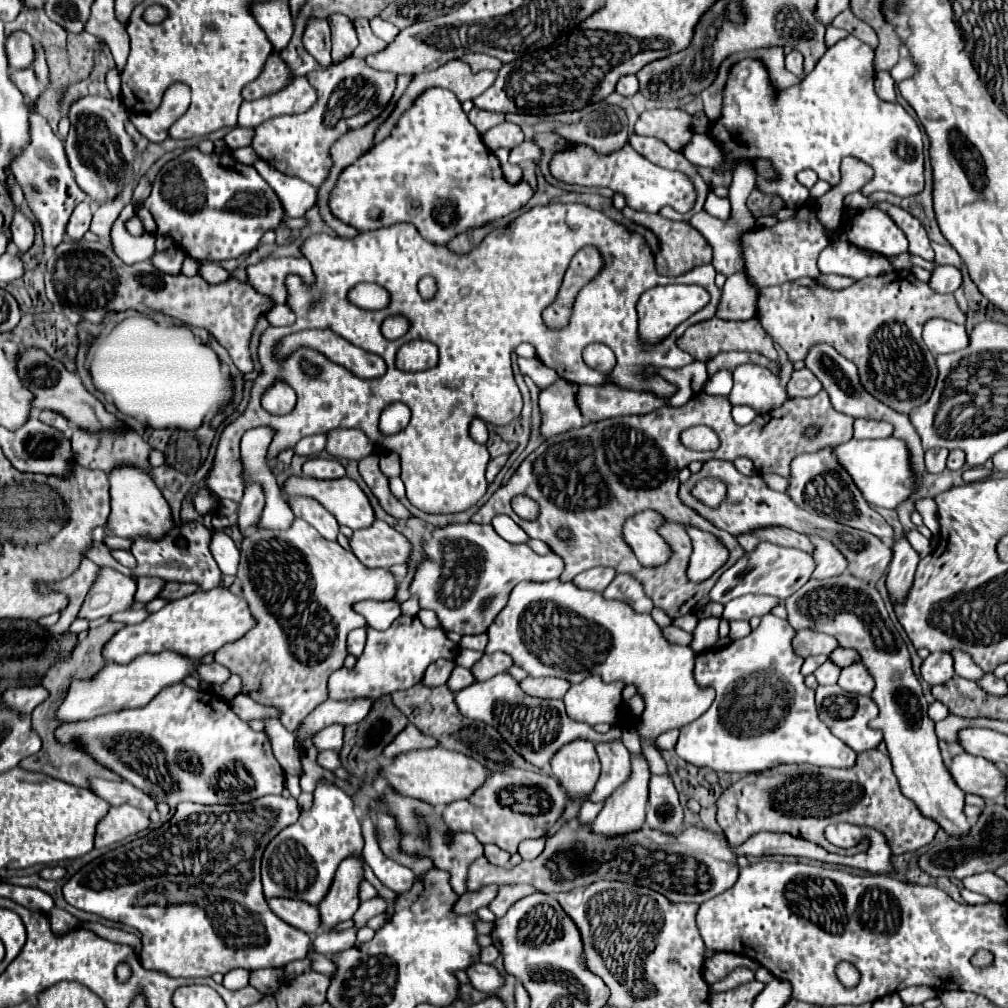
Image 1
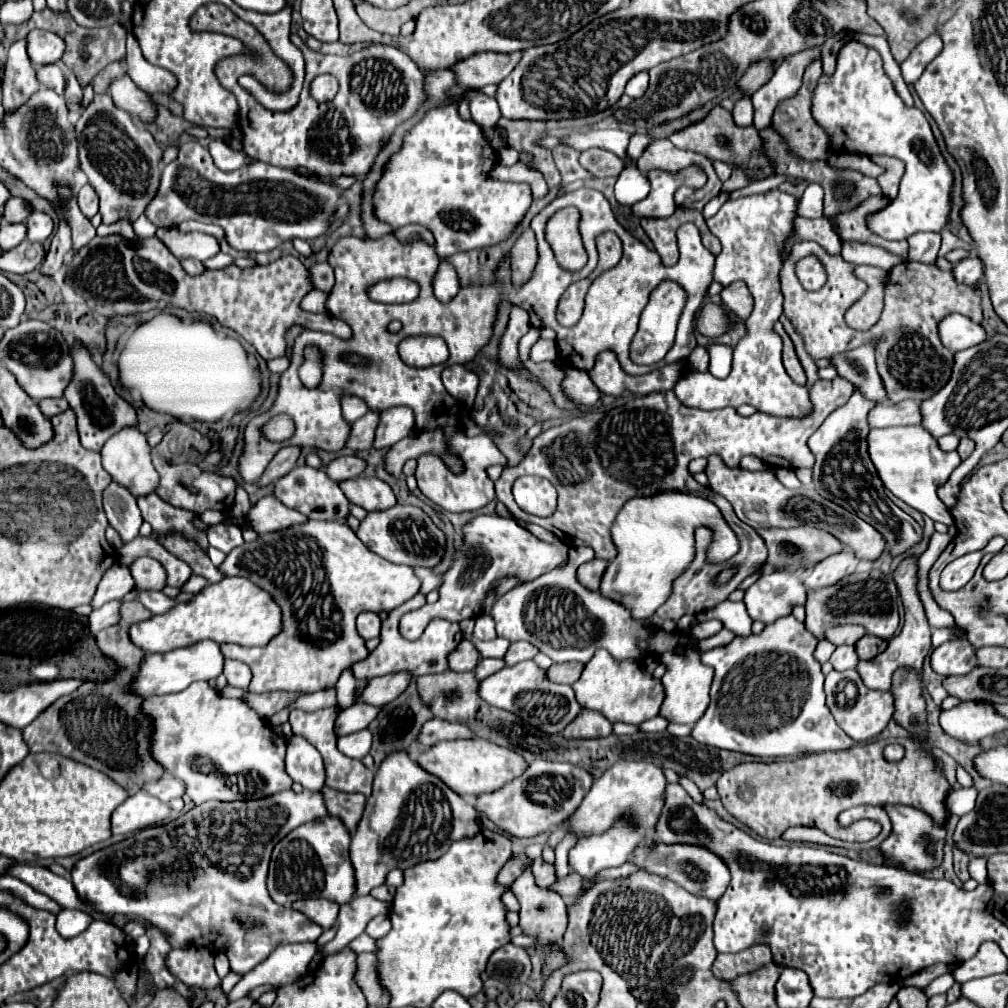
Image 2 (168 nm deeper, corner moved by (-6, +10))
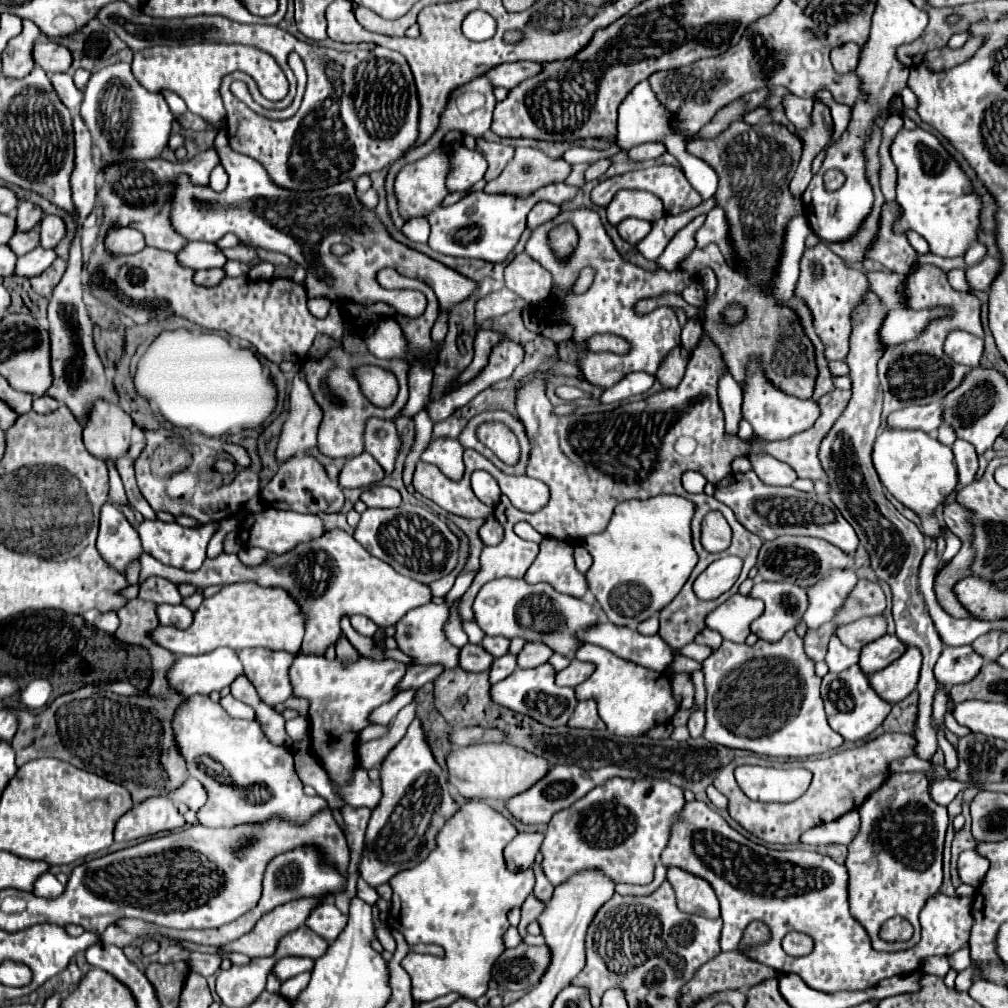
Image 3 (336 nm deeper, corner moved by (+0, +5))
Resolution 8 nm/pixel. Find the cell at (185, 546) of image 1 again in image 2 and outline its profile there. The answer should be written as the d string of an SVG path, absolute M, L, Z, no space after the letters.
M148 493L146 497L138 497L138 507L142 511L144 521L148 521L156 533L162 533L162 531L168 533L170 529L176 529L176 531L184 533L186 537L196 539L202 547L208 549L206 535L192 525L192 517L196 517L194 513L184 511L184 509L176 509L176 507L164 503L156 493L154 495Z

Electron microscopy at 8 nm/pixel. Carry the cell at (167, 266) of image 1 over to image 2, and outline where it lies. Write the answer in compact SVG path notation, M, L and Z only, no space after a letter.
M186 259L186 261L180 261L180 263L182 263L182 267L184 267L184 271L186 271L188 275L202 275L202 273L206 271L204 263L200 263L200 261L196 261L196 259Z

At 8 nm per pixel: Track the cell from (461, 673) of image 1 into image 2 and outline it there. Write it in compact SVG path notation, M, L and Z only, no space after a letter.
M480 659L478 667L476 667L474 671L476 671L476 677L482 681L482 679L486 679L486 677L498 673L504 665L506 665L504 659Z

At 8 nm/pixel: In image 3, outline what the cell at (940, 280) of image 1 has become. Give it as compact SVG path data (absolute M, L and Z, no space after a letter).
M986 256L978 264L966 268L966 282L972 290L988 290L998 270L1000 270L1000 262L996 258Z

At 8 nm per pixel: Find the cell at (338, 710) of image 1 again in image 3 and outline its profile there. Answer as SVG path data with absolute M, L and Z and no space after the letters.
M408 666L406 674L398 682L398 692L410 690L410 688L418 690L426 682L432 682L440 672L442 672L442 666Z

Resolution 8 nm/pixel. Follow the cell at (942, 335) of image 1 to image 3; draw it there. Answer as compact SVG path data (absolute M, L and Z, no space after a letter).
M954 330L946 336L944 342L944 352L958 364L966 364L966 366L978 366L980 356L984 350L984 340L970 334L970 332L962 332L962 330Z

